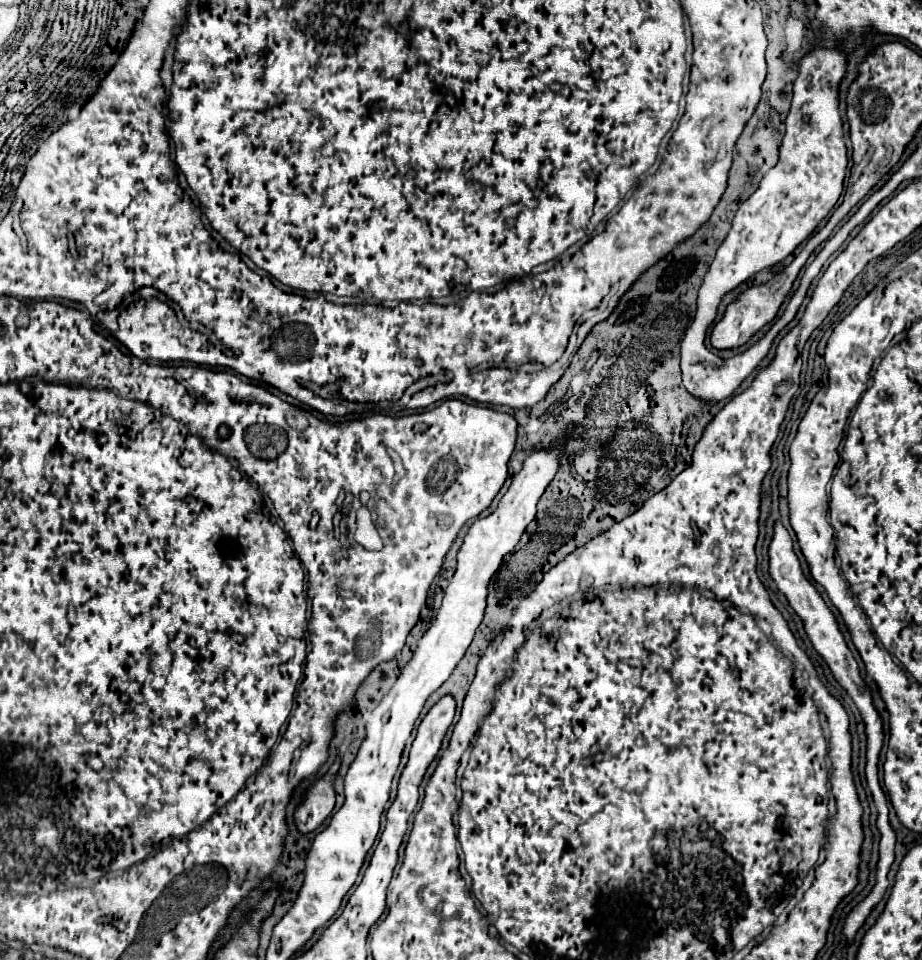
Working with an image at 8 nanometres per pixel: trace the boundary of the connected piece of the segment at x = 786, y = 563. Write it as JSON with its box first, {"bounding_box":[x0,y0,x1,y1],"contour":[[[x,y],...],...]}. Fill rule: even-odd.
{"bounding_box":[768,522,896,940],"contour":[[[776,522],[774,524],[774,536],[772,536],[772,542],[770,542],[770,548],[768,548],[768,558],[770,558],[770,566],[768,566],[768,572],[772,576],[772,580],[776,582],[776,588],[788,598],[788,604],[794,608],[794,612],[802,618],[804,622],[804,628],[806,628],[806,634],[814,646],[814,650],[826,660],[832,676],[836,678],[836,682],[848,692],[848,696],[854,700],[856,708],[860,710],[860,716],[866,724],[866,738],[868,738],[868,744],[866,744],[866,782],[868,782],[868,788],[872,792],[872,798],[874,798],[874,804],[876,804],[876,810],[878,810],[878,818],[876,818],[876,828],[880,832],[880,860],[876,864],[876,884],[870,892],[870,896],[866,896],[866,900],[862,900],[844,920],[844,932],[846,932],[846,940],[852,940],[856,930],[864,924],[868,912],[872,910],[872,906],[884,896],[886,892],[886,886],[888,886],[888,870],[894,862],[894,844],[896,844],[896,834],[894,830],[890,828],[890,822],[888,822],[888,802],[886,802],[886,796],[878,784],[878,754],[882,750],[882,740],[884,740],[884,732],[882,732],[882,720],[872,704],[872,696],[870,696],[870,690],[866,688],[862,676],[860,676],[860,670],[858,670],[858,664],[852,656],[852,652],[848,650],[846,642],[844,642],[844,636],[838,628],[838,622],[832,614],[832,610],[826,606],[826,602],[822,600],[822,596],[818,594],[818,590],[804,578],[802,574],[802,568],[800,568],[800,560],[798,556],[794,554],[794,548],[792,548],[792,538],[788,534],[788,530],[782,526],[782,522]]]}

